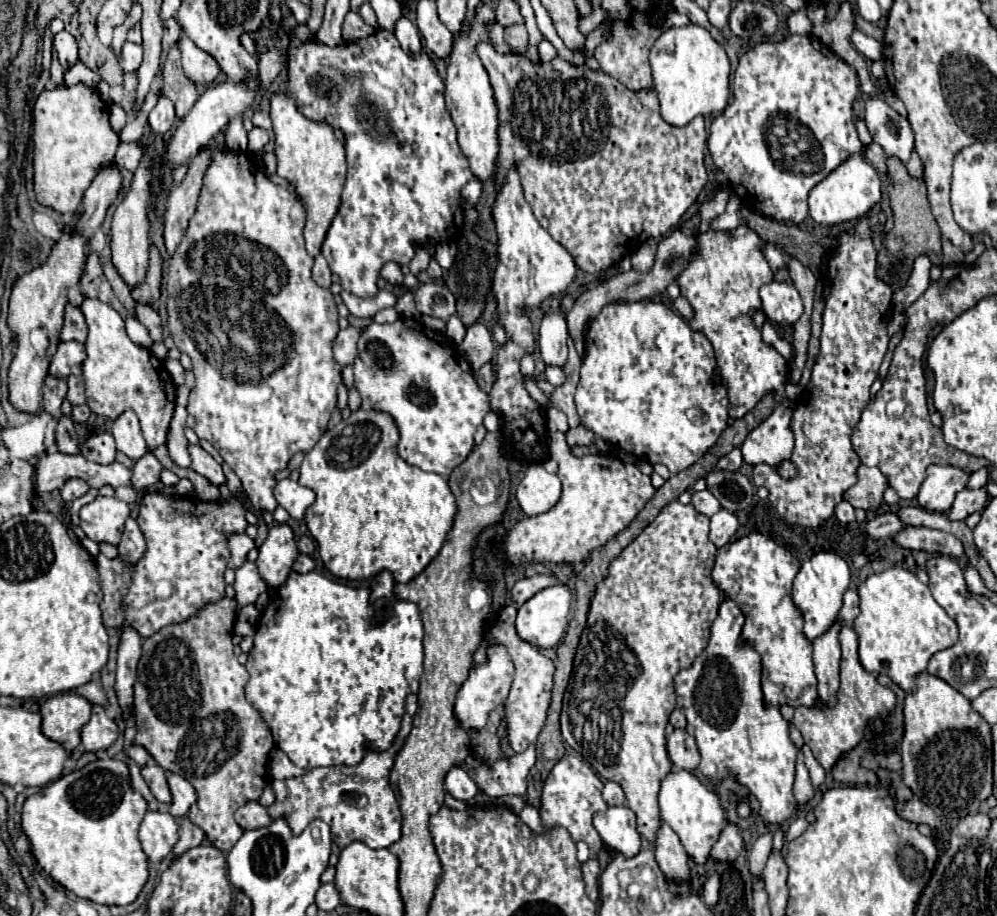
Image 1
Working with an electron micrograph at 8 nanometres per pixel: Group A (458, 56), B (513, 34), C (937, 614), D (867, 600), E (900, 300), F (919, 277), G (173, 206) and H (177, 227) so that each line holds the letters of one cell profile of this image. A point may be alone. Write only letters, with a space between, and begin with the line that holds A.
A
B
C D
E F
G H

